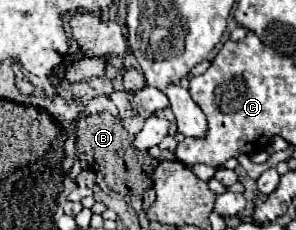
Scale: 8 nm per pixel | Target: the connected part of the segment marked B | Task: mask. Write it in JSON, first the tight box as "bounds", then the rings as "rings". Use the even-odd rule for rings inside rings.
{"bounds":[73,111,157,195],"rings":[[[109,111],[91,114],[75,121],[73,131],[77,135],[77,153],[89,155],[95,169],[99,163],[99,173],[103,175],[103,181],[107,181],[109,189],[121,195],[143,195],[143,191],[153,185],[153,171],[157,167],[157,159],[153,159],[147,151],[137,151],[133,147],[135,135],[127,133],[119,117],[111,115]]]}

